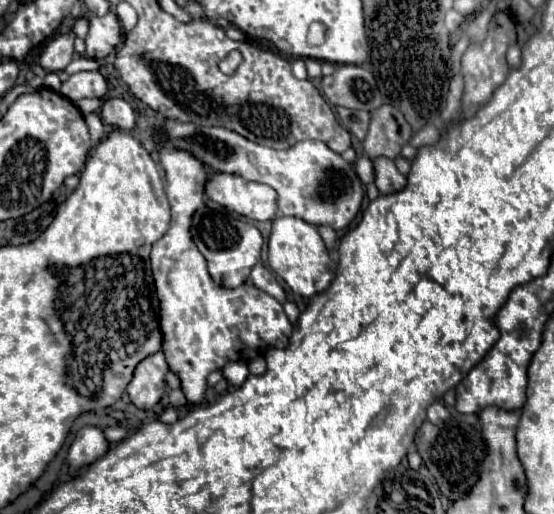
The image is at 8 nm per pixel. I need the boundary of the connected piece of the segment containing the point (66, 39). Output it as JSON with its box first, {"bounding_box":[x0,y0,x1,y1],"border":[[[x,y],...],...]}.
{"bounding_box":[41,30,75,72],"border":[[[69,30],[67,34],[59,34],[55,38],[51,38],[41,54],[41,66],[47,72],[59,72],[65,70],[65,66],[73,60],[75,50],[73,50],[73,40],[75,40],[75,32]]]}

